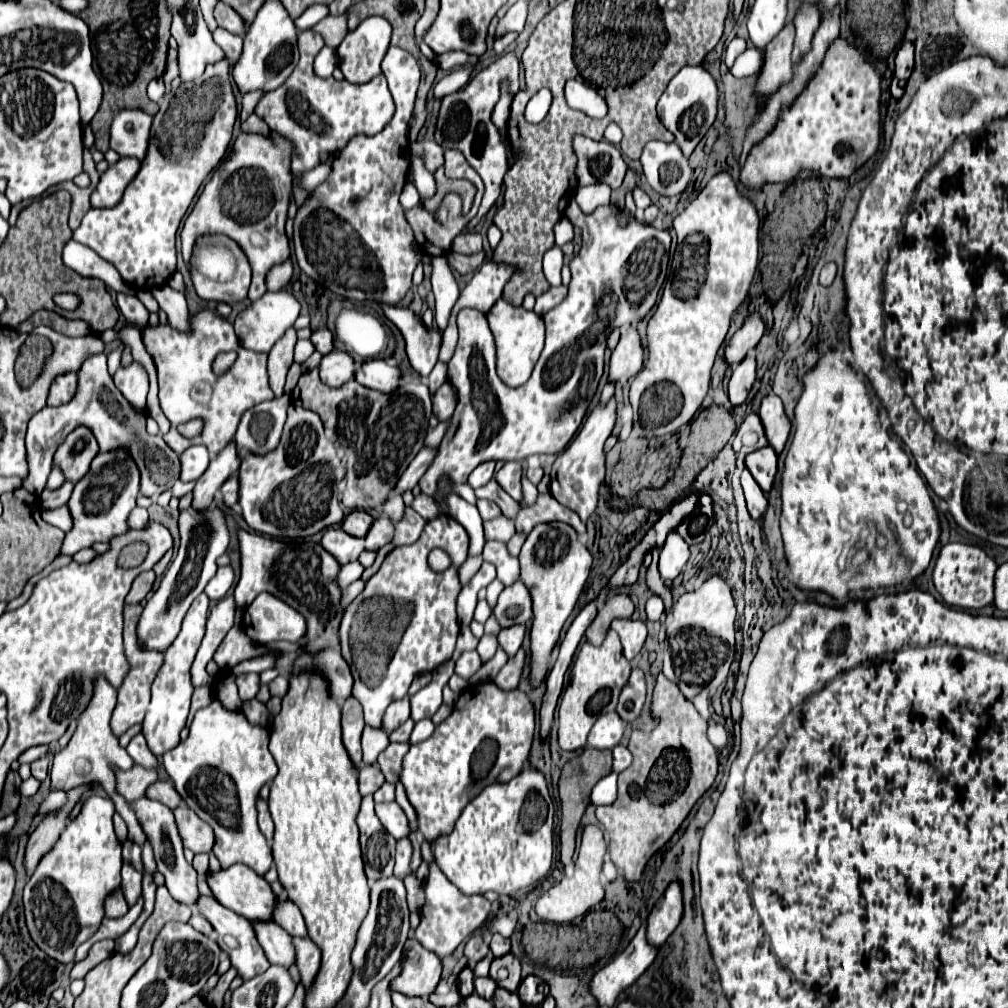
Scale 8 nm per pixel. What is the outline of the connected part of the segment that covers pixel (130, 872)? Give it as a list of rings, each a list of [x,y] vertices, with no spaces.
[[[123,862],[121,870],[121,886],[125,892],[125,898],[129,904],[135,904],[139,900],[141,894],[141,874],[133,868],[133,864]]]

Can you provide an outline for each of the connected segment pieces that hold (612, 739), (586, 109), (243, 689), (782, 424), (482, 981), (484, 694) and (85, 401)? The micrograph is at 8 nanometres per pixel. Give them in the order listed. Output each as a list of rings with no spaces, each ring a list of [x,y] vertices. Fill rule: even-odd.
[[[617,712],[613,714],[603,714],[595,724],[593,724],[593,730],[589,732],[589,738],[587,738],[587,744],[597,748],[597,750],[607,750],[607,748],[613,748],[619,744],[621,736],[623,736],[623,720],[619,718]]]
[[[569,80],[569,86],[565,86],[565,98],[567,104],[575,110],[582,111],[588,116],[599,115],[599,111],[608,111],[605,99],[598,92],[595,92],[591,86],[585,86],[585,82]],[[592,107],[594,107],[592,111]]]
[[[237,674],[237,688],[239,688],[239,698],[243,702],[255,698],[259,690],[259,676],[257,674]]]
[[[769,394],[767,398],[763,398],[759,416],[763,420],[769,446],[777,454],[781,454],[781,450],[785,448],[785,442],[789,438],[789,432],[791,432],[791,422],[789,422],[789,418],[785,414],[781,398],[775,396],[775,394]]]
[[[475,978],[475,992],[487,1000],[493,998],[493,992],[495,992],[497,984],[491,980],[491,978]]]
[[[493,682],[469,686],[455,702],[449,718],[445,718],[427,740],[413,744],[405,754],[399,780],[405,786],[407,798],[417,812],[417,832],[421,832],[429,844],[435,842],[441,834],[449,834],[449,830],[453,830],[467,802],[471,802],[485,786],[491,782],[509,782],[515,778],[529,758],[533,728],[533,704],[521,690],[501,690]],[[485,738],[497,742],[497,760],[485,780],[473,782],[469,768],[471,754]]]
[[[89,354],[85,358],[85,364],[81,364],[77,372],[77,390],[71,402],[65,406],[45,406],[39,410],[27,430],[27,462],[29,462],[29,474],[23,478],[21,488],[29,490],[31,494],[41,494],[49,476],[49,466],[53,460],[53,454],[57,446],[67,438],[69,432],[73,432],[77,426],[87,426],[101,452],[107,452],[117,446],[129,448],[133,460],[137,462],[141,470],[141,494],[149,498],[157,498],[163,490],[171,488],[173,482],[179,478],[179,456],[163,442],[161,436],[149,436],[145,430],[145,416],[137,414],[133,408],[121,408],[123,396],[113,386],[113,378],[107,372],[107,355]]]

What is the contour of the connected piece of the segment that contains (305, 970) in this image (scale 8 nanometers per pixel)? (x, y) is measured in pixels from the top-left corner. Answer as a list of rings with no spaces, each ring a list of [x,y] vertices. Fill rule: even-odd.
[[[293,938],[293,946],[295,946],[295,966],[301,972],[301,982],[305,984],[305,988],[309,988],[321,966],[321,952],[317,946],[313,946],[309,938]]]

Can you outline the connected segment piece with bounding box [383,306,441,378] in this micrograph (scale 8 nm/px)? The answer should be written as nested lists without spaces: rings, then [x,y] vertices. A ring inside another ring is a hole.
[[[383,306],[385,316],[399,328],[405,338],[405,350],[412,368],[427,378],[439,354],[441,334],[439,330],[427,330],[421,318],[411,308],[397,308],[397,306]]]

